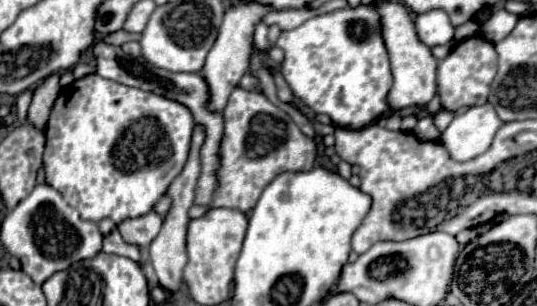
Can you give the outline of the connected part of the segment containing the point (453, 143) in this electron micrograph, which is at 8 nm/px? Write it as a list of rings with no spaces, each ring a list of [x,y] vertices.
[[[491,104],[471,106],[465,112],[455,114],[453,122],[441,134],[441,144],[449,150],[453,160],[471,160],[487,152],[501,124],[503,122],[495,116],[495,108],[491,108]]]

